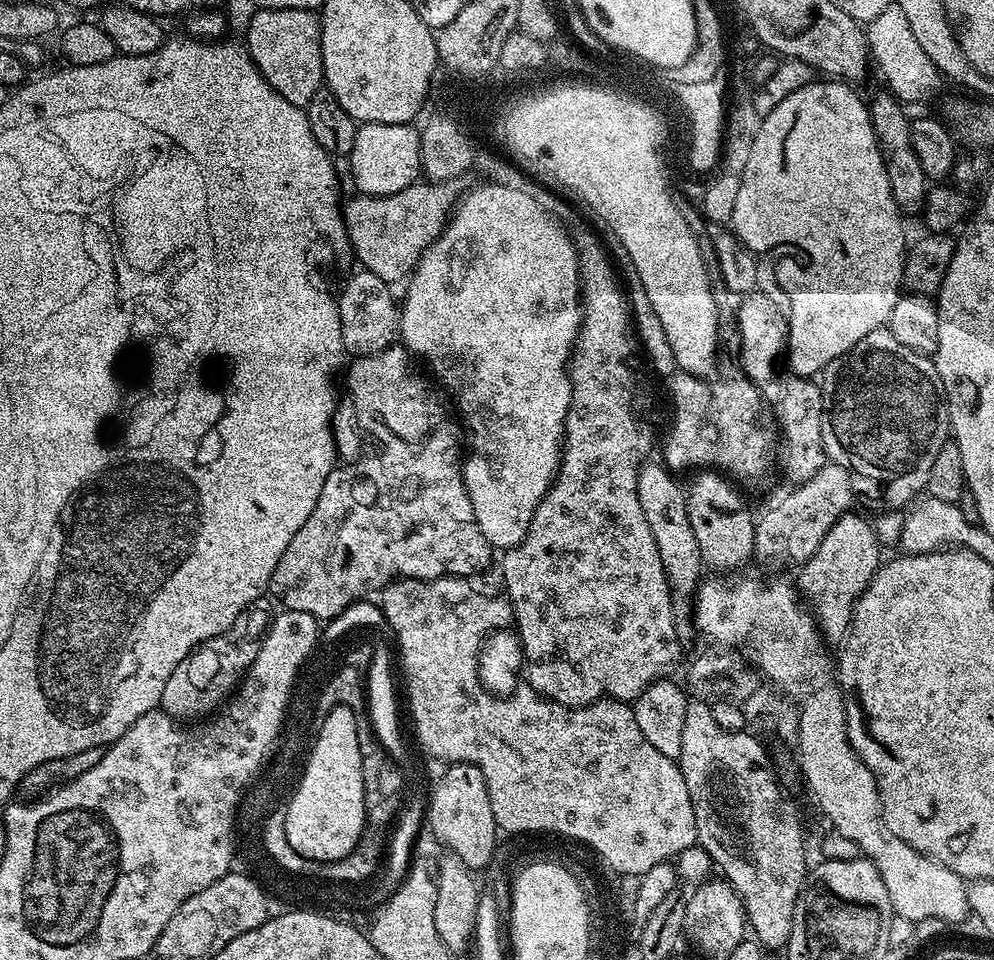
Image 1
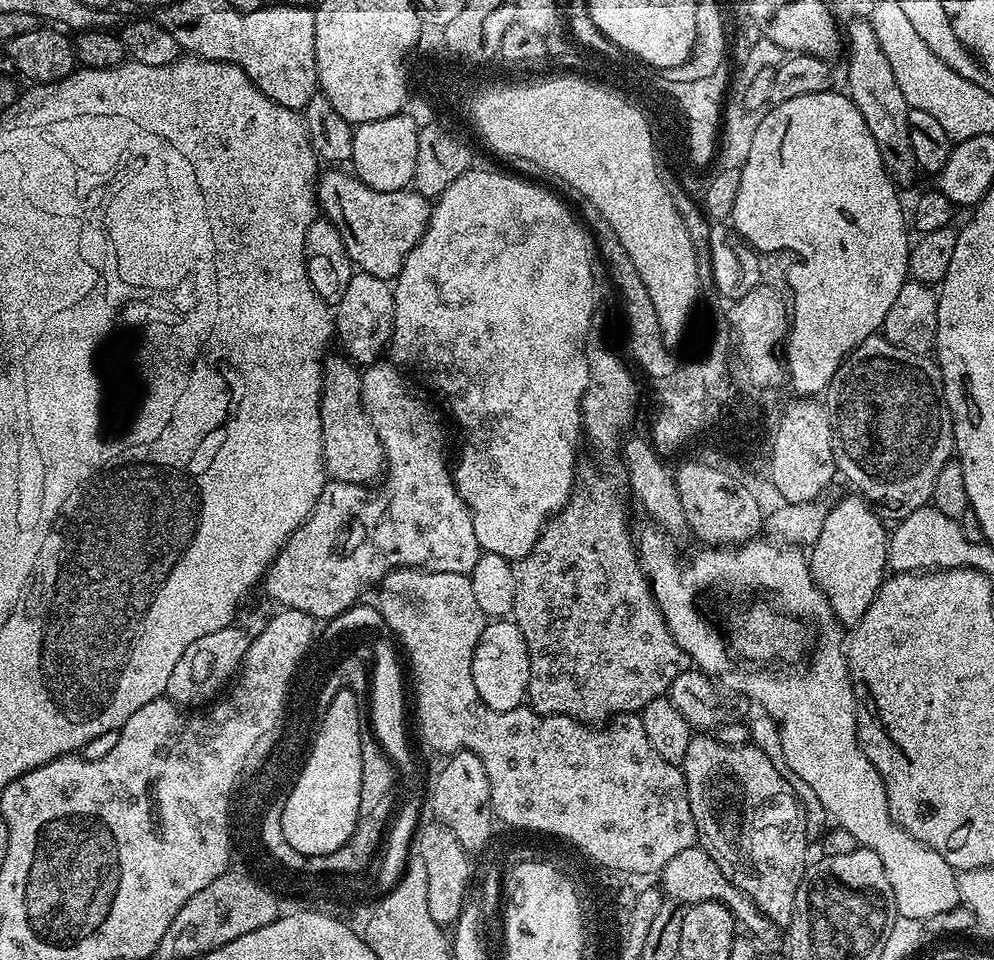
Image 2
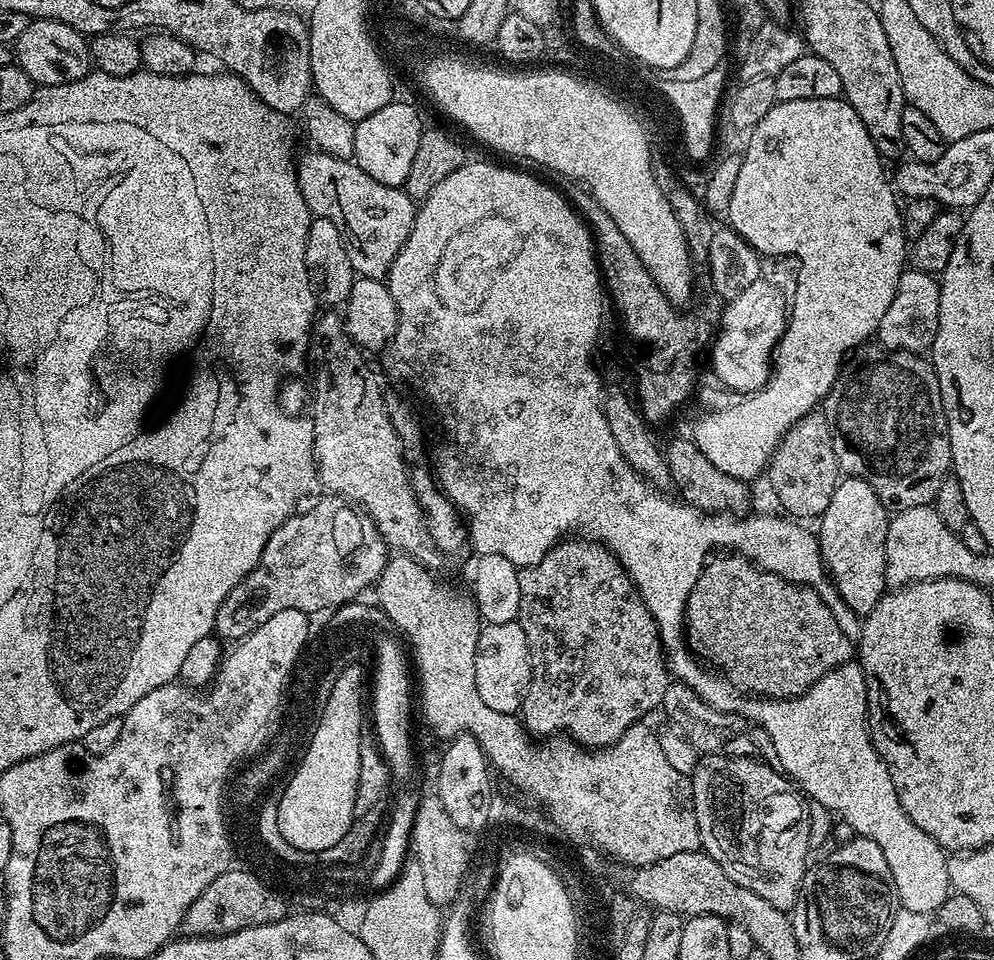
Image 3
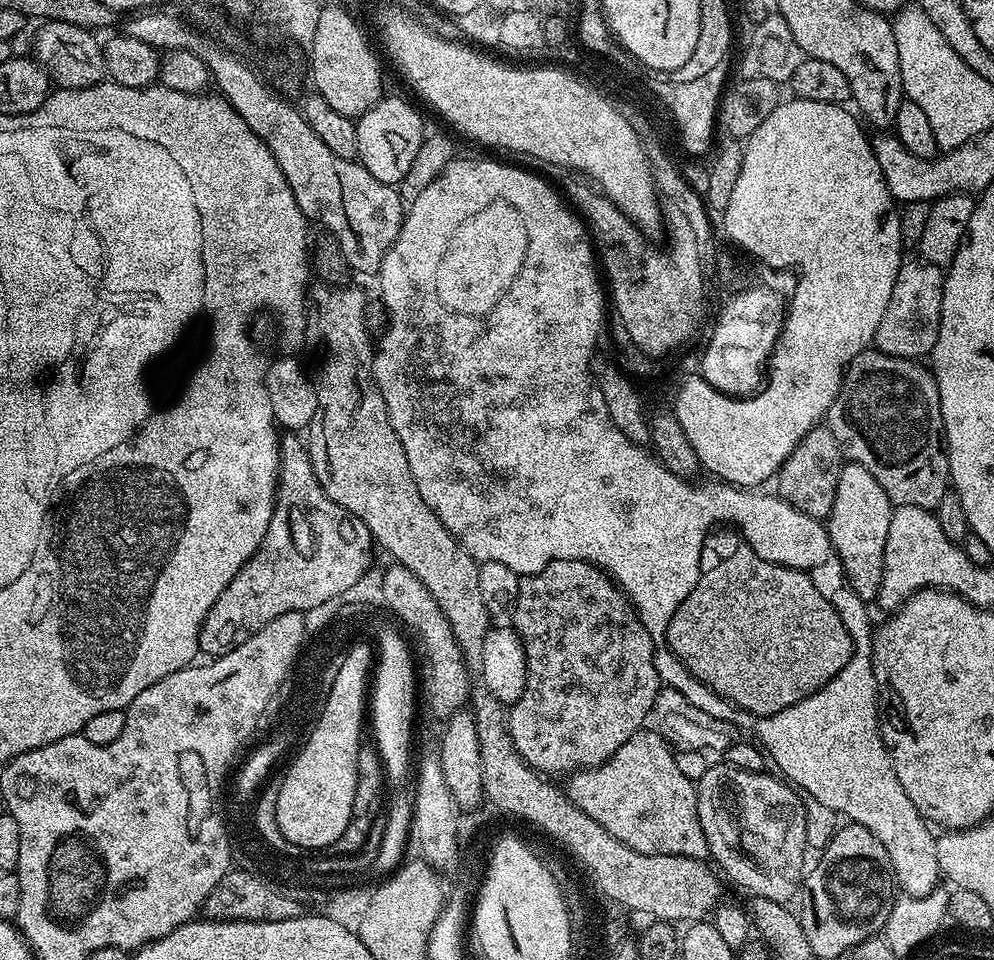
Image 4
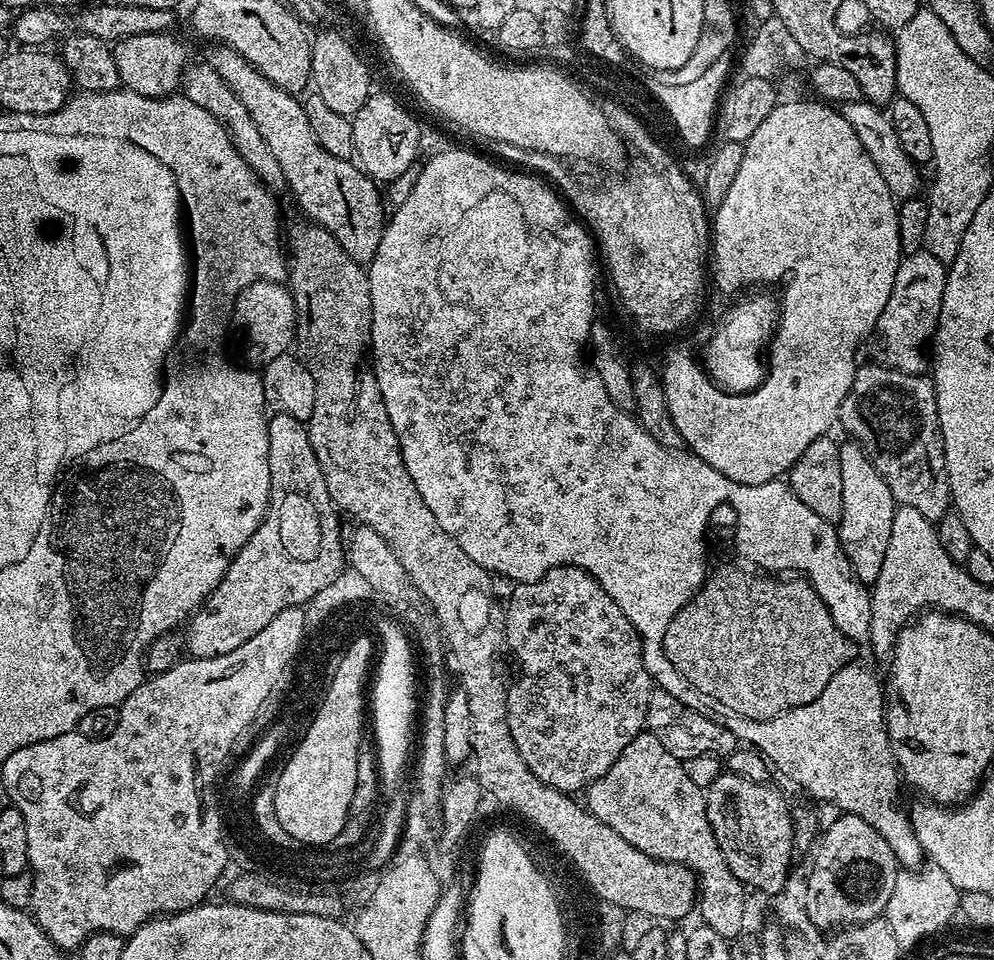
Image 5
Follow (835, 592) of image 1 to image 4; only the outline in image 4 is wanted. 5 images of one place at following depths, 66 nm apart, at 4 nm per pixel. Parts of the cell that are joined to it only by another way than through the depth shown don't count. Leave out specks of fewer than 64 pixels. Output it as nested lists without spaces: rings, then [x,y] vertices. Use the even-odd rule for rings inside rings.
[[[845,463],[838,474],[838,494],[834,494],[834,506],[828,515],[826,527],[836,556],[844,567],[848,585],[865,602],[875,601],[882,586],[882,570],[886,554],[886,534],[890,534],[892,499],[878,486],[874,474],[862,466]]]

